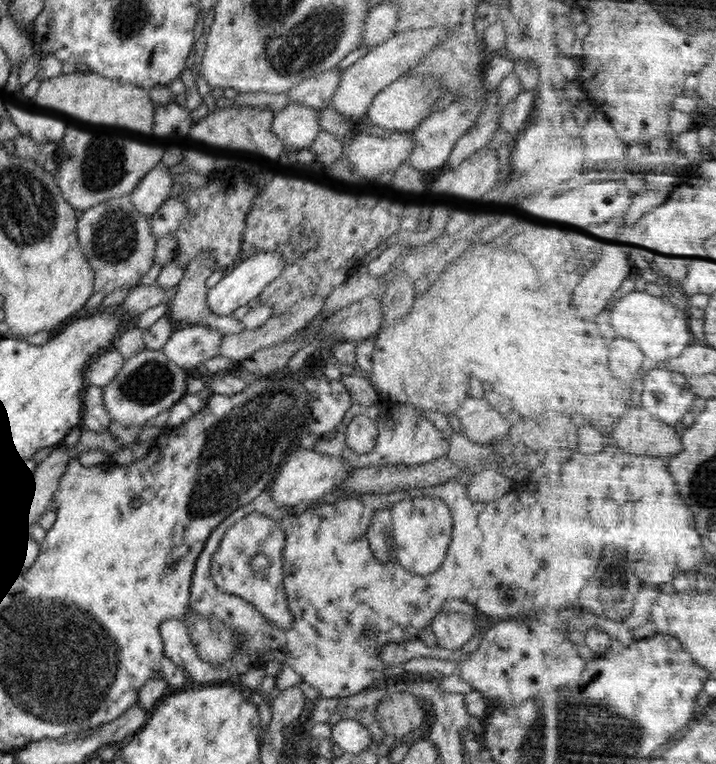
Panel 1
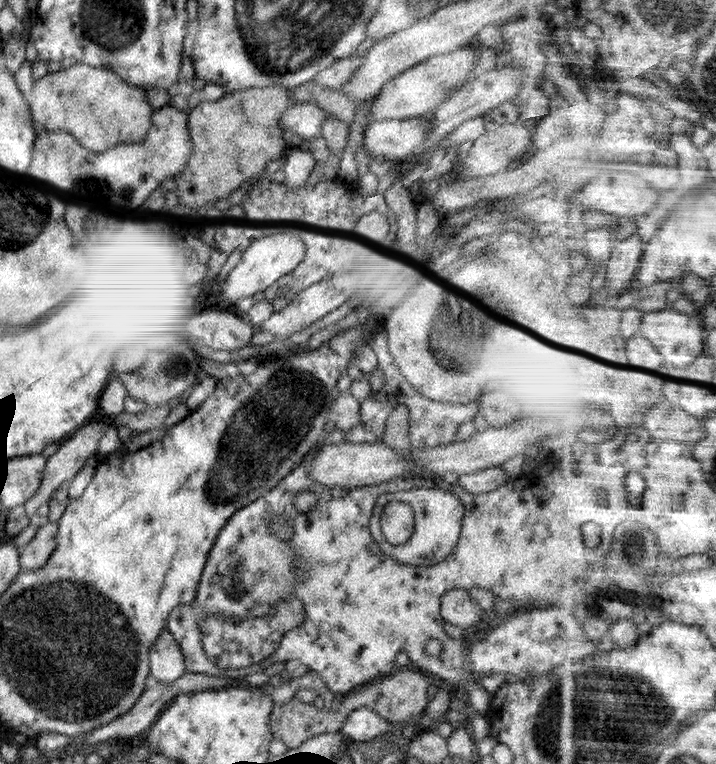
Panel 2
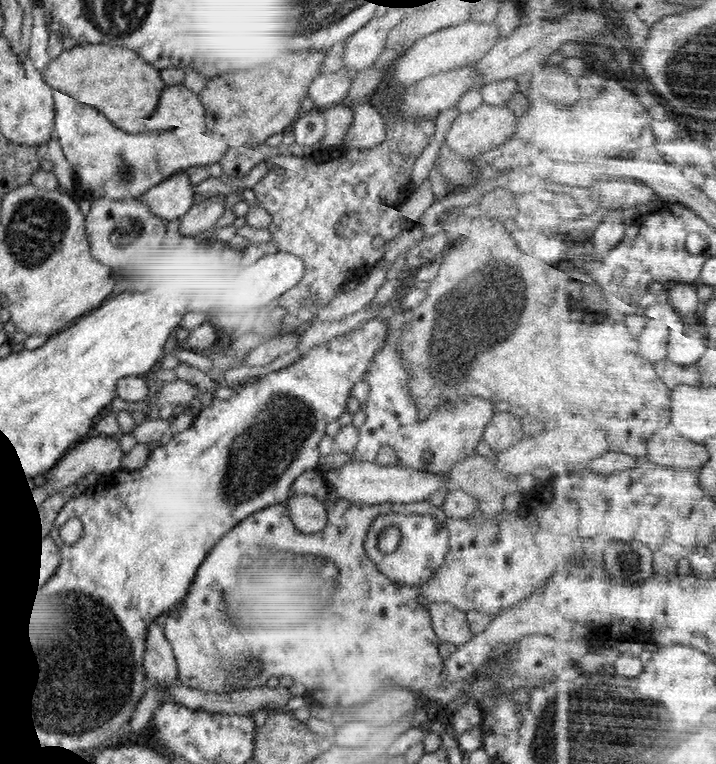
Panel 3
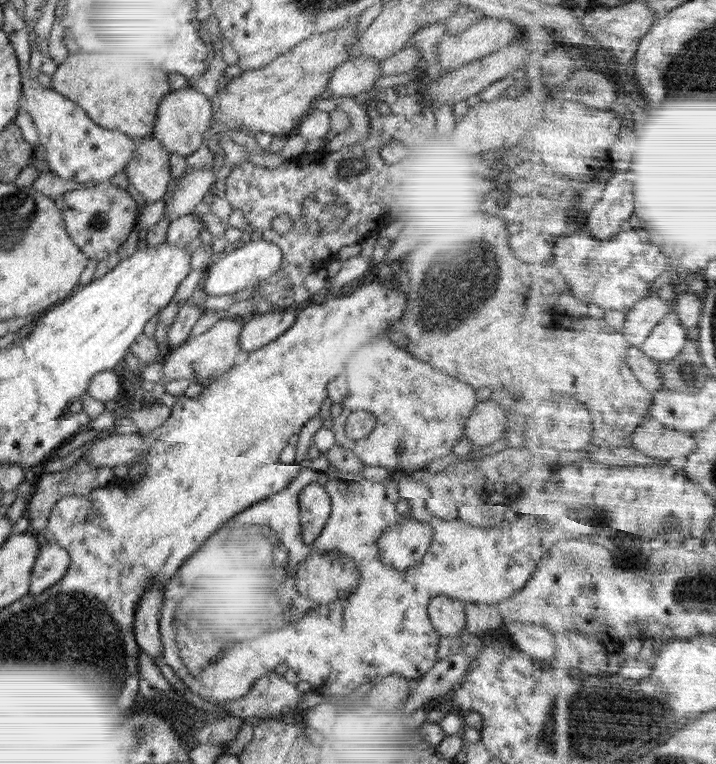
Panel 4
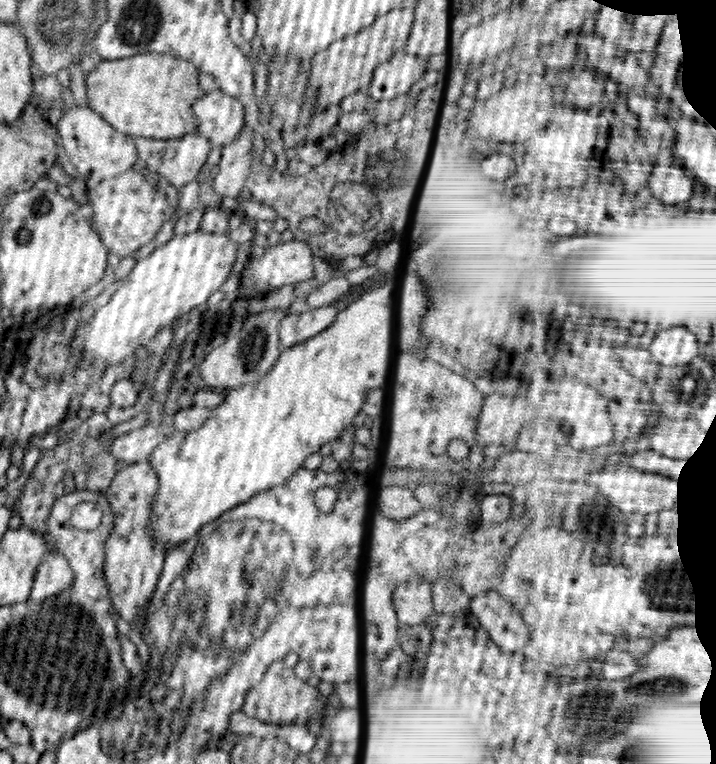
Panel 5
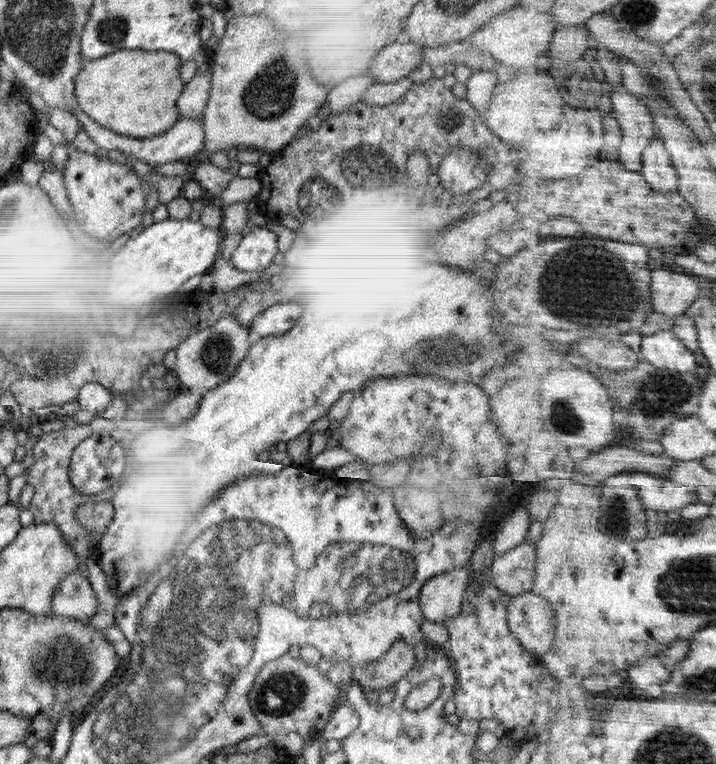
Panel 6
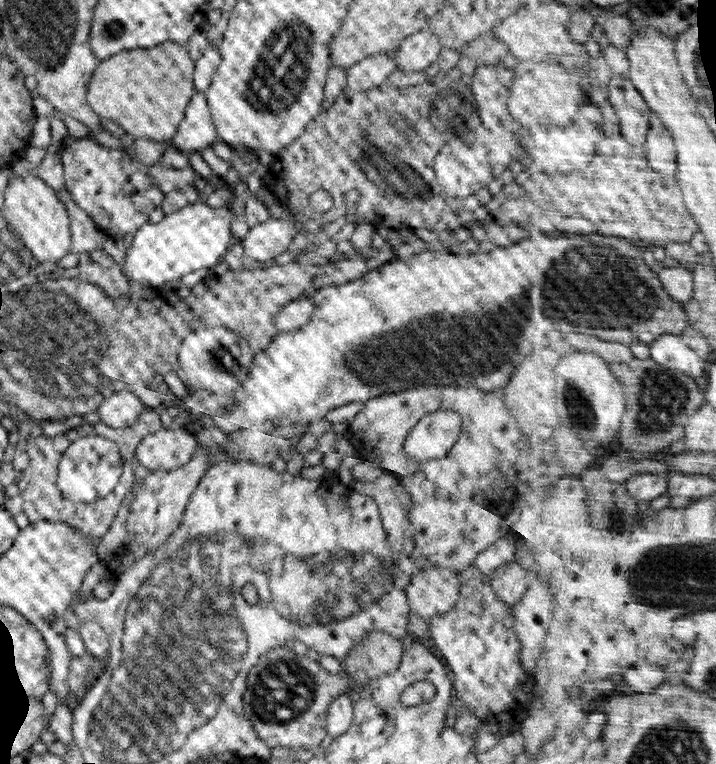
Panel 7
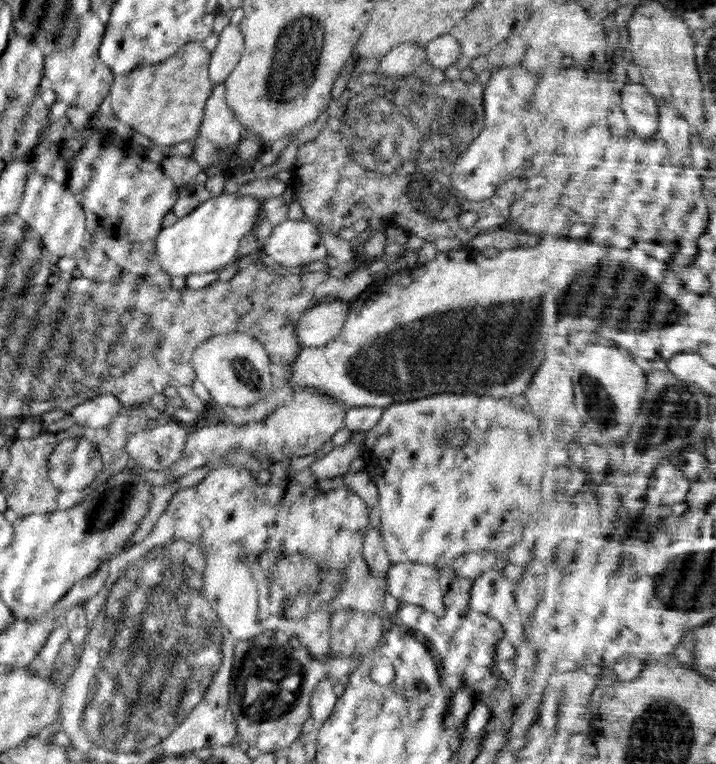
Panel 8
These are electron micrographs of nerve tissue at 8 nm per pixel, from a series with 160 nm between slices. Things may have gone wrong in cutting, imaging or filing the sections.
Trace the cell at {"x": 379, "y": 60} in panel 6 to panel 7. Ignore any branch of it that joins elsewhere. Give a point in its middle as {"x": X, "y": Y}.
{"x": 419, "y": 51}

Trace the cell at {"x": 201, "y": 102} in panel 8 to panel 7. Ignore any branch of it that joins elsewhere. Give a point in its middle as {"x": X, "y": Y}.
{"x": 147, "y": 91}

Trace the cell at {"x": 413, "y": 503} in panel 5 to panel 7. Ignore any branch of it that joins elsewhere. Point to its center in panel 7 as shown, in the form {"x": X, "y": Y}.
{"x": 393, "y": 499}

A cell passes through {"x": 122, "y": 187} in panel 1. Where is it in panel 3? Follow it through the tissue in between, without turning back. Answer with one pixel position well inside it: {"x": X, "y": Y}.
{"x": 109, "y": 163}

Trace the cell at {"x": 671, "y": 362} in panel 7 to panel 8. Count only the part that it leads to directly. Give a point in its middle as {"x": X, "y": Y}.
{"x": 693, "y": 366}

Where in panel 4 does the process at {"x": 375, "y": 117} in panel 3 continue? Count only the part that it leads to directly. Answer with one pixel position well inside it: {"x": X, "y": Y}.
{"x": 360, "y": 127}

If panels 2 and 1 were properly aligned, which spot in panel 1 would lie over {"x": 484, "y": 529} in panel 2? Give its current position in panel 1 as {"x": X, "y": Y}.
{"x": 469, "y": 540}

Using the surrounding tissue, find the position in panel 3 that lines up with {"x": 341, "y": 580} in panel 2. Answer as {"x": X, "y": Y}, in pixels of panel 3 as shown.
{"x": 338, "y": 599}

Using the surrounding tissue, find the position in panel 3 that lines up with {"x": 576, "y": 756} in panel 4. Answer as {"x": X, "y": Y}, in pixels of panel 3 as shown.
{"x": 576, "y": 759}

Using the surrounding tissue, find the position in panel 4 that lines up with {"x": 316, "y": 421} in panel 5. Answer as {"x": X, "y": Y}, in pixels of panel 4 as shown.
{"x": 283, "y": 416}

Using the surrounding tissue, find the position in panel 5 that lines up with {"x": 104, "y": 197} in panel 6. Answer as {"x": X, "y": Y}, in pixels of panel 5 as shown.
{"x": 131, "y": 200}

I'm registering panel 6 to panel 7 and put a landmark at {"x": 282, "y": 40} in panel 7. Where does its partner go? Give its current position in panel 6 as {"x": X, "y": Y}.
{"x": 278, "y": 43}

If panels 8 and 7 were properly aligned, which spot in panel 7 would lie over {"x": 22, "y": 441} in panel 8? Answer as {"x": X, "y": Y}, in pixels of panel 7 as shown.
{"x": 35, "y": 446}

